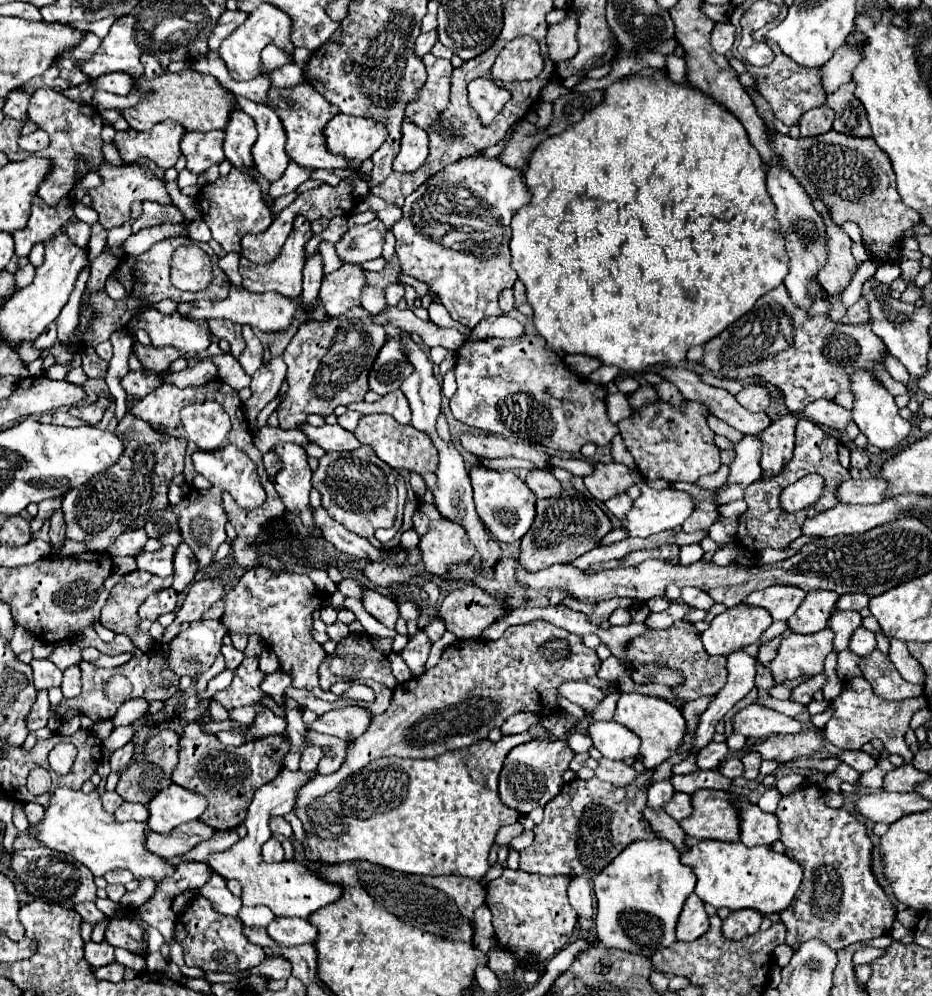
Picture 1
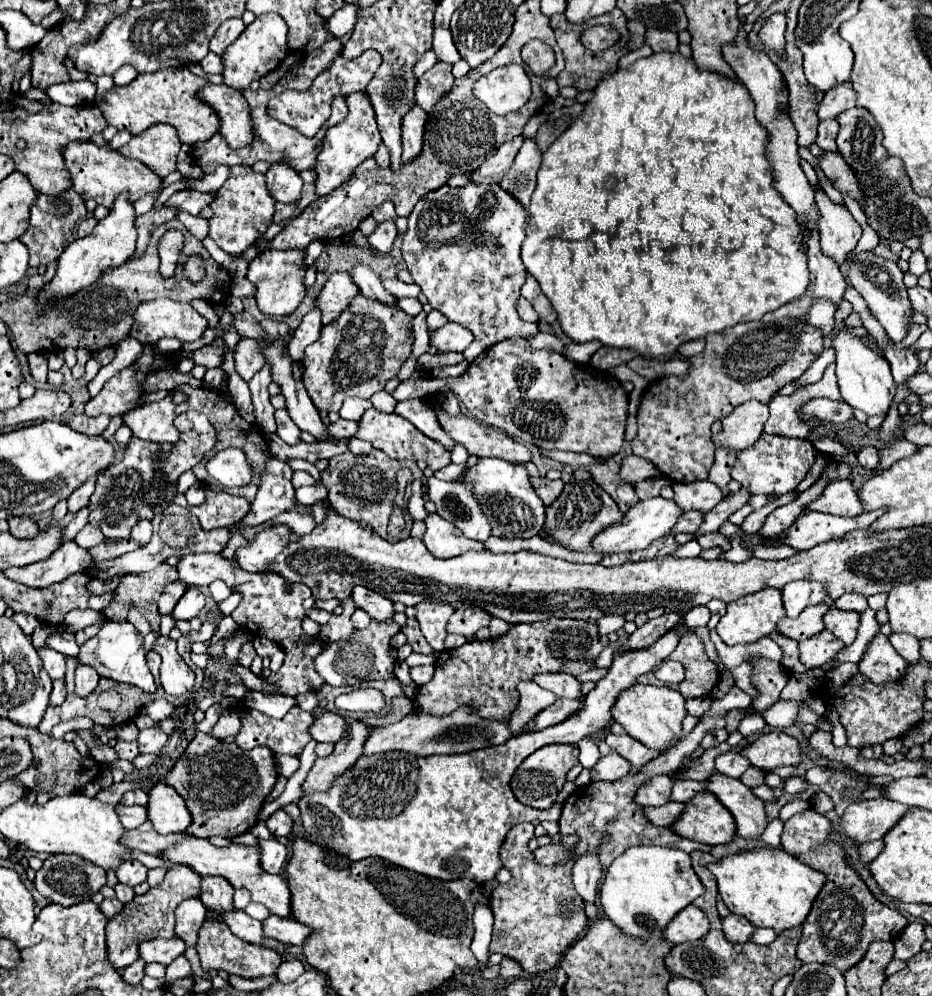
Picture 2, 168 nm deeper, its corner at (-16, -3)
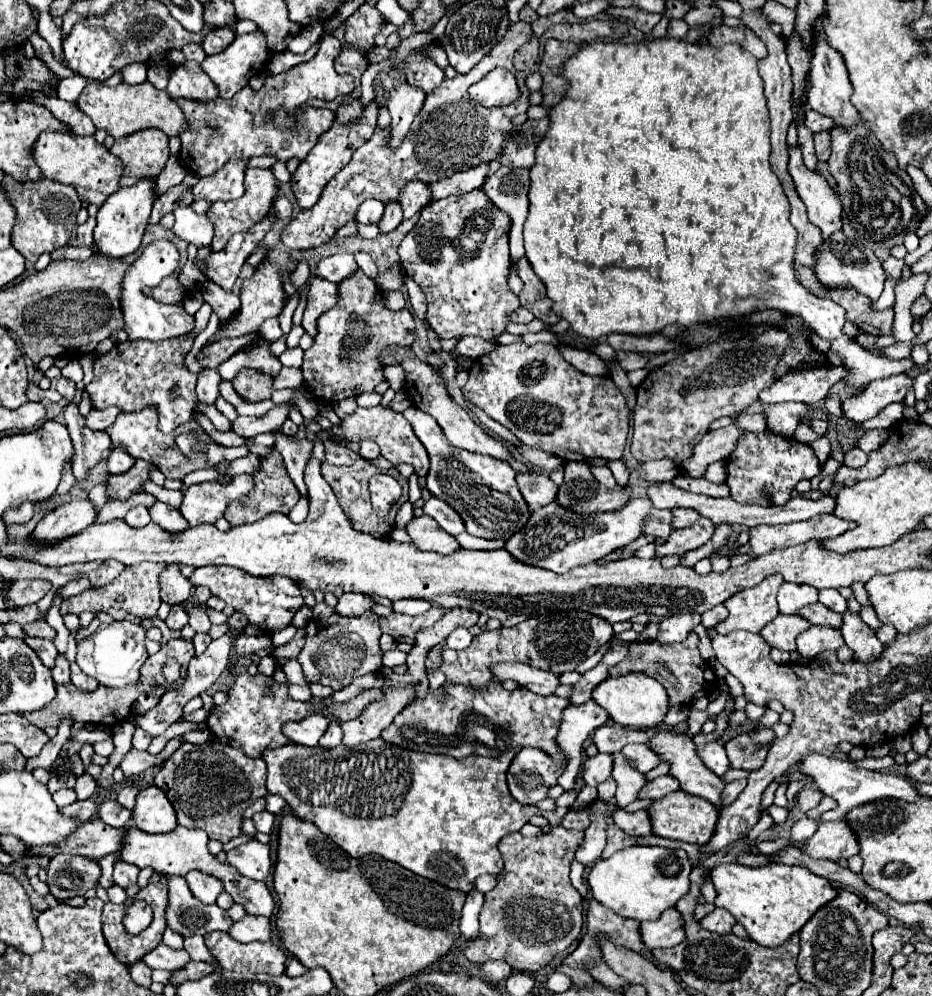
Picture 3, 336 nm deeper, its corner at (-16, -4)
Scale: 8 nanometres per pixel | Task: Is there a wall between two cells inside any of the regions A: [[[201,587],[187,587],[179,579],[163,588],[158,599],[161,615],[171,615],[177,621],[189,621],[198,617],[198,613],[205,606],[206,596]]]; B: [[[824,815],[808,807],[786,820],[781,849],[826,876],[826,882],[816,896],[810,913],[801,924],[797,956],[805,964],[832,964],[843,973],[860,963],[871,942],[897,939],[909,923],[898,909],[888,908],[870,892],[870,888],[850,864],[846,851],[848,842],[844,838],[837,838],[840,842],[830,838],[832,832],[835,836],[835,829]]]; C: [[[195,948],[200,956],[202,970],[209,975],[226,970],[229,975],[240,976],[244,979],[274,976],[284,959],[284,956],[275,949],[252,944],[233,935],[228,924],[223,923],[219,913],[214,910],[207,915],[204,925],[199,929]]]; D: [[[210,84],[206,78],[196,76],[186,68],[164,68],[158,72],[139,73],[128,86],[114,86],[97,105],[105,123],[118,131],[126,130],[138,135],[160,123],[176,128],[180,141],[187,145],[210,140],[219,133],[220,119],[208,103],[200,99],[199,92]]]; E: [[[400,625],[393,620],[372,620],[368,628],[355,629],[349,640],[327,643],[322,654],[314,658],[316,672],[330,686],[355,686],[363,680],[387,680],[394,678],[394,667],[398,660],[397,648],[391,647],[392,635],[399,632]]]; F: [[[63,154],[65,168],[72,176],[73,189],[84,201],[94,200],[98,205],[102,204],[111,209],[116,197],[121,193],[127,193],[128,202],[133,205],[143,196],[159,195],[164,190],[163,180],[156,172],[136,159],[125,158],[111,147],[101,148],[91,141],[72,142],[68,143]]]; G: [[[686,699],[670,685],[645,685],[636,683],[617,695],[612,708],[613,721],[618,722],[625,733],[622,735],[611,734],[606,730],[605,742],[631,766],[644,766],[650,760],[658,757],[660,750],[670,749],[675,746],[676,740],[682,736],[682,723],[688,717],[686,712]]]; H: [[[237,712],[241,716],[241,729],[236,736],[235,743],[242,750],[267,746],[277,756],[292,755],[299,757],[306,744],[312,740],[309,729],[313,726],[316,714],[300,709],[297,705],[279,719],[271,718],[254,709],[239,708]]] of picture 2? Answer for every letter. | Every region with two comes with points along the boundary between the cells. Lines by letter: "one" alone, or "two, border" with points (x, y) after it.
A: two, border (187, 587), (173, 607), (171, 614)
B: one
C: one
D: one
E: one
F: one
G: two, border (625, 733), (627, 732), (649, 747), (659, 750)
H: one

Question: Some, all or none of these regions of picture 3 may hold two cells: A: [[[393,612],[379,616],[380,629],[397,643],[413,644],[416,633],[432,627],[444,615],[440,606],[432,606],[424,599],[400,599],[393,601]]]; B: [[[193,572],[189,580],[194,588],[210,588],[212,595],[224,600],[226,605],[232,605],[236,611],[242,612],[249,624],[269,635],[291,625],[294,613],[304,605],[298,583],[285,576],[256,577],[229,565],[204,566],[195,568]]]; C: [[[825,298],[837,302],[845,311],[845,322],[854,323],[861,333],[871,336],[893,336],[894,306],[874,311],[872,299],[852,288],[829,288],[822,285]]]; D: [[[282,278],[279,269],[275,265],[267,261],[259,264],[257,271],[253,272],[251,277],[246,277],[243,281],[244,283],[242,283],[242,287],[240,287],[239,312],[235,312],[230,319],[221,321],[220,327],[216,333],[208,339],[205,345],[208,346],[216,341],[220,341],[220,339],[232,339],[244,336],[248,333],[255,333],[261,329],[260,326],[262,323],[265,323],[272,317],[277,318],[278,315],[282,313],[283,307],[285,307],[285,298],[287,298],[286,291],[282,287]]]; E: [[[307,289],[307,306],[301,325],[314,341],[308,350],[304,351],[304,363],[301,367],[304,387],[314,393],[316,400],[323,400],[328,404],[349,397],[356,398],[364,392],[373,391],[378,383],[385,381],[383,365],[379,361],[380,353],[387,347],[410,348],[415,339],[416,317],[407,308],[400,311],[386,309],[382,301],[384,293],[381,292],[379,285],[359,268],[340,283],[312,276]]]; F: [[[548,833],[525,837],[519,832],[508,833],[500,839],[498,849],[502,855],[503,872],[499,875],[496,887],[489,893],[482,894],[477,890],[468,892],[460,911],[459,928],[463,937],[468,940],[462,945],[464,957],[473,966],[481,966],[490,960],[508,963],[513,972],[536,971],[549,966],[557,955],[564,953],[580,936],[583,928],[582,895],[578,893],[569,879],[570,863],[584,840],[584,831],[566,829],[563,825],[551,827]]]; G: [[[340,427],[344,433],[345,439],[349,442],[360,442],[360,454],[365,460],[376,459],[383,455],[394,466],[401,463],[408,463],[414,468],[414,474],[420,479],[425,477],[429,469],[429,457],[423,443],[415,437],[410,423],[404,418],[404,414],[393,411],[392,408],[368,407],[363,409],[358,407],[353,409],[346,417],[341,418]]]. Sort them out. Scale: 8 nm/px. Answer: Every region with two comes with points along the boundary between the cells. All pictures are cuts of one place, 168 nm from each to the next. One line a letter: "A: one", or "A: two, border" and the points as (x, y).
A: two, border (433, 606), (423, 613), (416, 615), (393, 612)
B: one
C: one
D: one
E: two, border (337, 283), (337, 299), (316, 320), (316, 333), (313, 338)
F: two, border (484, 894), (477, 917), (478, 932), (474, 938), (468, 939)
G: two, border (360, 442), (364, 439), (373, 440), (378, 445), (381, 454)

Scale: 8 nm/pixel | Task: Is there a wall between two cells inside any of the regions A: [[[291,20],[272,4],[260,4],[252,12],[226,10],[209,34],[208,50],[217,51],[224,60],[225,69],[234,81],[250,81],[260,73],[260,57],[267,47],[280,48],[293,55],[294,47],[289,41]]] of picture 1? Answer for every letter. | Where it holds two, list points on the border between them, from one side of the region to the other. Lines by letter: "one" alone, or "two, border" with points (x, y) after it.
A: two, border (248, 13), (243, 21), (219, 45), (217, 50)

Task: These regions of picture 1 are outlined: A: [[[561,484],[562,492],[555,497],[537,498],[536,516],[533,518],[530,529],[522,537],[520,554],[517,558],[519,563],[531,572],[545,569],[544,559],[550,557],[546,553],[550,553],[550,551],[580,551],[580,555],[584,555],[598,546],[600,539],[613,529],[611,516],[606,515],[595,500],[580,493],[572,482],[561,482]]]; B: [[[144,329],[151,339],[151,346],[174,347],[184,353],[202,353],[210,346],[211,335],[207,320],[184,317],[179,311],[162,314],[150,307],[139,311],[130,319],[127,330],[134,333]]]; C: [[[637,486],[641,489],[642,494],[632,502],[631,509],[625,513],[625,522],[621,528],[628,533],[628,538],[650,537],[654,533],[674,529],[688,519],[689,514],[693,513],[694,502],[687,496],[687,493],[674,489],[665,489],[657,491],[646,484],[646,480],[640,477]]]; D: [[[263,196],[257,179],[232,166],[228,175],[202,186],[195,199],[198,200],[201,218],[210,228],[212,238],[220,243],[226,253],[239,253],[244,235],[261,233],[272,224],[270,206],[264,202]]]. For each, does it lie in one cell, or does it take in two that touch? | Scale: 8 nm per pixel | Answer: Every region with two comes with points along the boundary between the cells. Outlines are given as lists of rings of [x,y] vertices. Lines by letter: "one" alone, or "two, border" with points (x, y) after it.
A: one
B: one
C: one
D: one

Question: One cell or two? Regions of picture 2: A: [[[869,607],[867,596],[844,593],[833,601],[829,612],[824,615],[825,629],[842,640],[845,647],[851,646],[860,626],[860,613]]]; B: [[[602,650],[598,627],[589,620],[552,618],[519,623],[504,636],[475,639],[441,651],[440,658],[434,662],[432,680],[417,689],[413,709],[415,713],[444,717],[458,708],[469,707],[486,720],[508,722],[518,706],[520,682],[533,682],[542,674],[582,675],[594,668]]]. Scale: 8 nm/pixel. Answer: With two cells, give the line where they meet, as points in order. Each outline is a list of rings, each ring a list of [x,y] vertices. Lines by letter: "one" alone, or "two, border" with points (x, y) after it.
A: two, border (832, 606), (842, 610), (855, 610), (859, 613)
B: one

